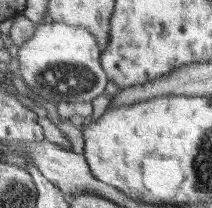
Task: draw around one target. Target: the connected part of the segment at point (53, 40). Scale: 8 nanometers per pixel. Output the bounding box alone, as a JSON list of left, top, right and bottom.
[17,23,109,104]

